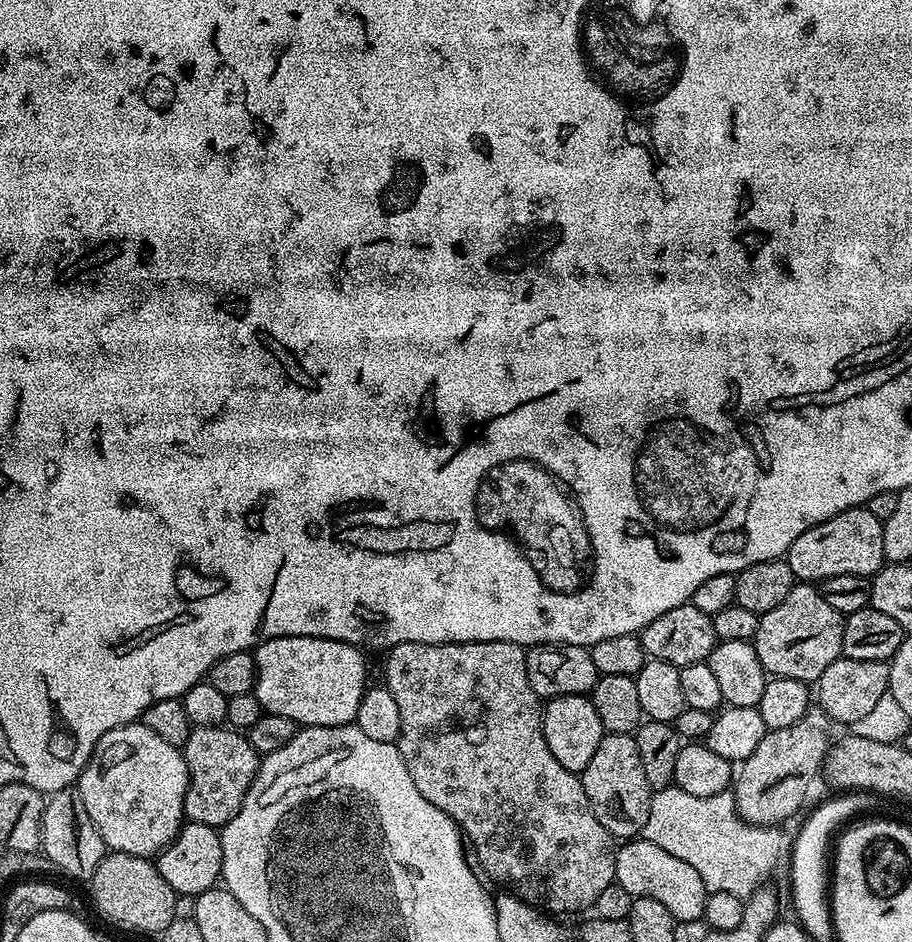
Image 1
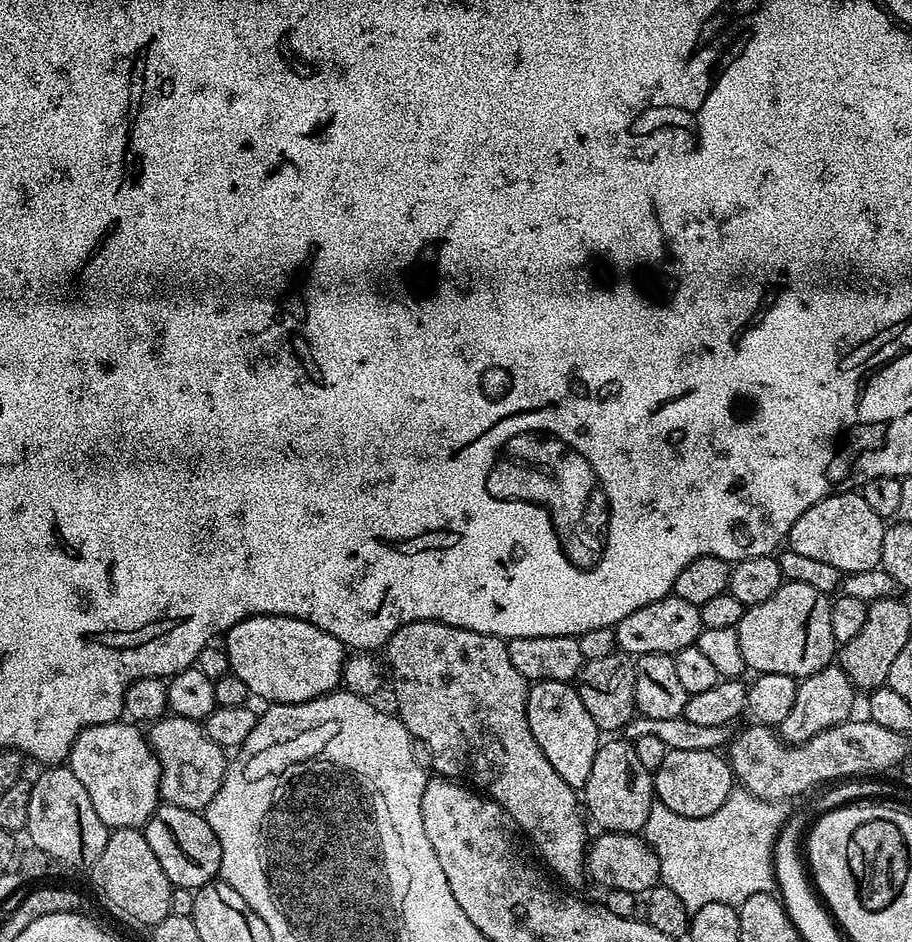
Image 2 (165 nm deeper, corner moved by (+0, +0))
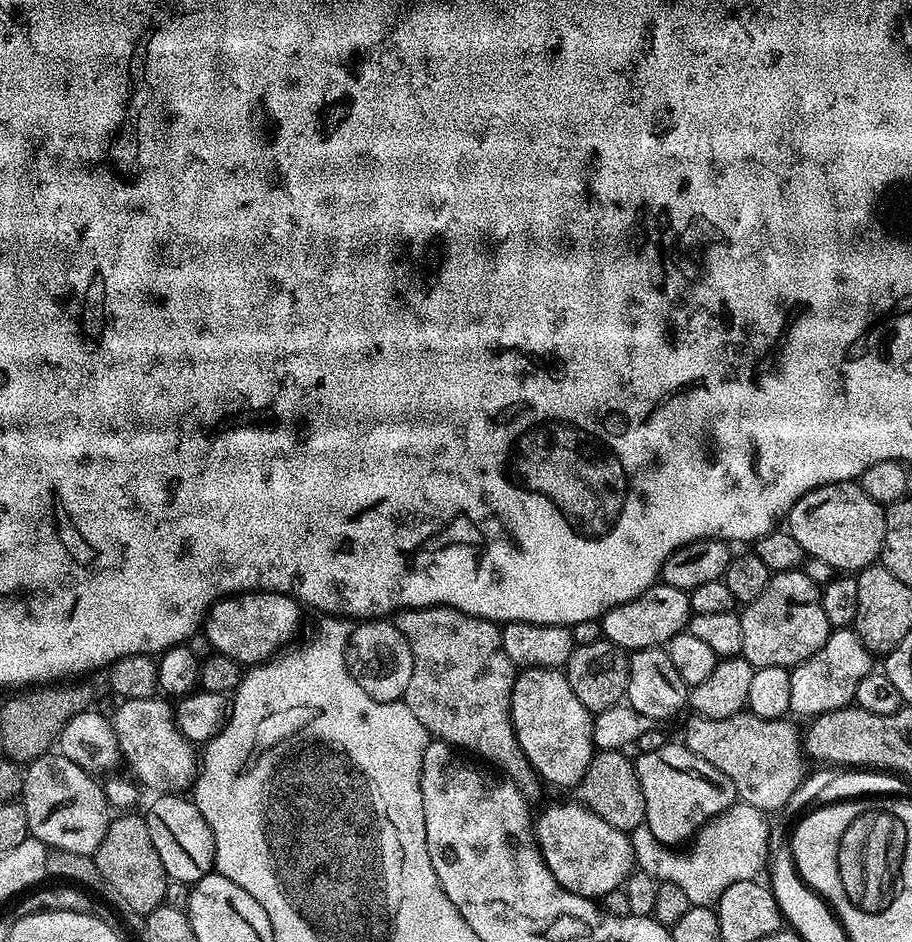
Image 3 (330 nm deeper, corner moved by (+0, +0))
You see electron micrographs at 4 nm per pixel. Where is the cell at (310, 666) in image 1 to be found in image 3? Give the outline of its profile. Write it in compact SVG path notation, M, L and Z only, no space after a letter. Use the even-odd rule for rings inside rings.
M241 592L225 596L209 608L202 625L202 635L212 643L219 655L230 658L241 666L255 666L277 655L289 643L287 640L295 634L296 627L300 624L300 611L301 605L293 597L283 596L280 592Z

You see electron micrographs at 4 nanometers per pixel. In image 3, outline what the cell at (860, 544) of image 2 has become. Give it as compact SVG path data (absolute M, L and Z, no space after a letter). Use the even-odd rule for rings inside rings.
M859 483L827 484L805 494L786 517L786 531L809 557L822 559L844 574L855 574L880 559L886 534L884 508L860 489Z

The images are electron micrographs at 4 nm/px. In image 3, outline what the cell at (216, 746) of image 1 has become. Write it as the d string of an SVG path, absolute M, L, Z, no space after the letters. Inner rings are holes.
M160 698L120 700L116 713L110 716L119 755L132 767L131 775L141 785L144 783L146 787L153 788L156 794L171 789L168 788L171 784L176 787L173 789L184 790L187 784L189 787L193 783L198 772L198 756L192 753L195 752L193 745L176 731L173 713L163 702Z

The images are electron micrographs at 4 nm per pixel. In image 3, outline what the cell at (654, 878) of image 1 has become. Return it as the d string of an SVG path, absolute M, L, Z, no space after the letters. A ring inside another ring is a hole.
M575 803L552 804L549 808L542 809L540 817L537 815L534 820L534 839L550 874L558 878L560 885L579 896L602 898L610 894L610 890L621 887L632 875L634 871L632 841L629 833L620 832L614 826L610 826L610 822L602 822L602 818L598 818L598 814L585 808L583 803Z

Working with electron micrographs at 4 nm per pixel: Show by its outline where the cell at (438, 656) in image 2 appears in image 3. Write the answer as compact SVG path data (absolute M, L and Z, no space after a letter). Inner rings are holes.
M405 608L394 616L394 623L405 636L413 655L413 674L402 702L426 726L429 737L444 740L457 750L473 752L501 768L508 778L529 775L530 765L512 725L512 691L518 675L502 646L500 628L493 621L467 616L457 608Z

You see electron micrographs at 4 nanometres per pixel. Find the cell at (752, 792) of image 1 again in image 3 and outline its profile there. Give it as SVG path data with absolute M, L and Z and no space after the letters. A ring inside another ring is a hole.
M851 627L829 631L822 650L796 665L790 671L789 713L811 718L849 707L855 701L858 682L874 671L873 653L869 652Z

